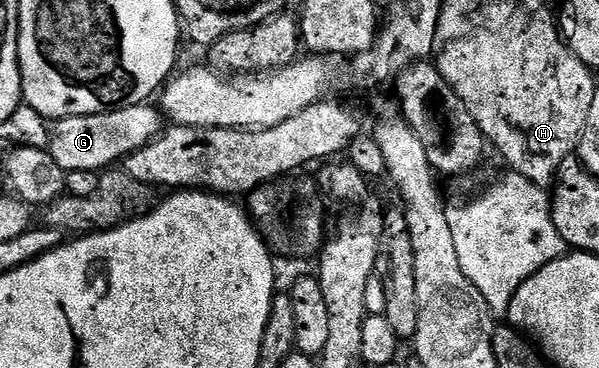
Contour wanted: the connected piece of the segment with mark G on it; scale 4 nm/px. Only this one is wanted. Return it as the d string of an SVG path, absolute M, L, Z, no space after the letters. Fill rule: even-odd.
M152 103L126 107L125 109L111 109L108 113L99 113L93 117L66 117L57 120L54 125L54 132L51 134L50 152L54 155L54 163L62 167L65 174L72 173L92 173L107 170L115 163L123 162L125 157L129 157L134 151L146 147L156 137L159 137L165 128L166 121L161 110L152 106Z

